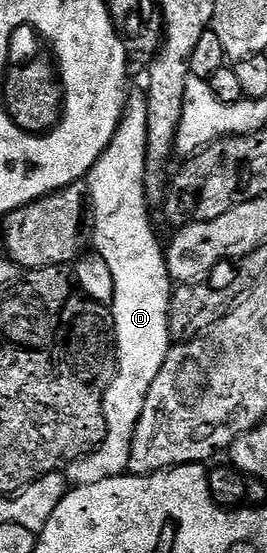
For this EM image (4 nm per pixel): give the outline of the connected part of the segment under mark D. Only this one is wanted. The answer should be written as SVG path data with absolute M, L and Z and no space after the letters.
M131 93L126 100L126 110L122 113L120 124L108 144L108 148L96 160L88 175L90 202L94 205L93 249L108 264L112 280L116 280L116 292L112 303L114 336L118 339L118 375L112 380L104 396L104 416L106 417L106 438L98 449L86 454L66 467L64 473L71 487L100 484L100 480L121 478L130 468L130 453L136 426L144 412L146 397L152 382L162 371L164 360L170 354L170 296L172 279L166 267L163 243L158 243L154 226L150 223L151 207L146 201L146 149L148 148L148 104L145 93Z

